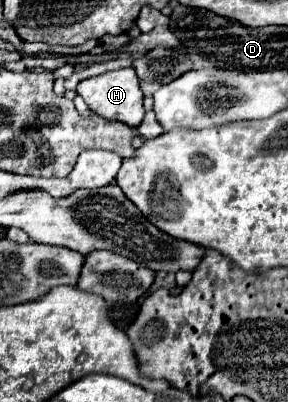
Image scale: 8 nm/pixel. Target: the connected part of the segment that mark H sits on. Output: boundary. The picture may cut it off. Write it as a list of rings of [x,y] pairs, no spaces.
[[[117,69],[117,71],[107,71],[97,77],[89,77],[77,85],[77,93],[85,99],[87,107],[95,111],[97,115],[113,121],[127,123],[131,127],[137,127],[139,121],[143,121],[143,95],[139,89],[139,79],[135,75],[135,69]]]

